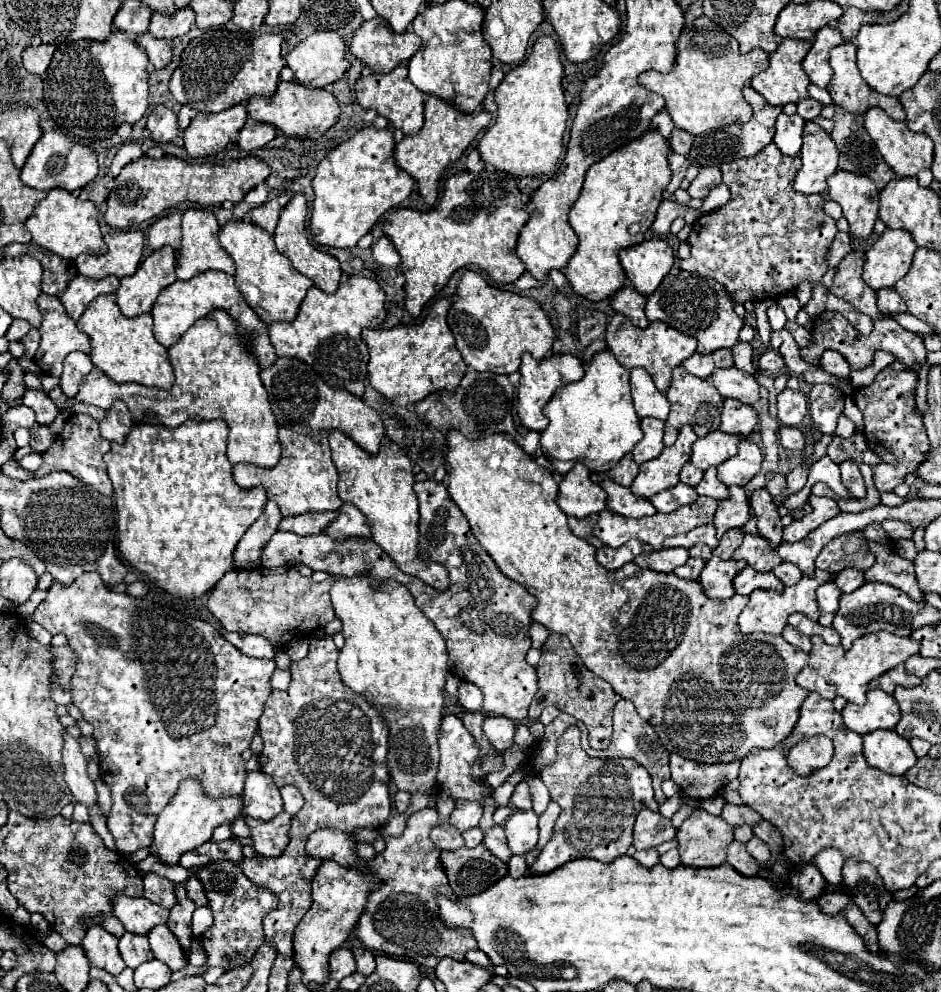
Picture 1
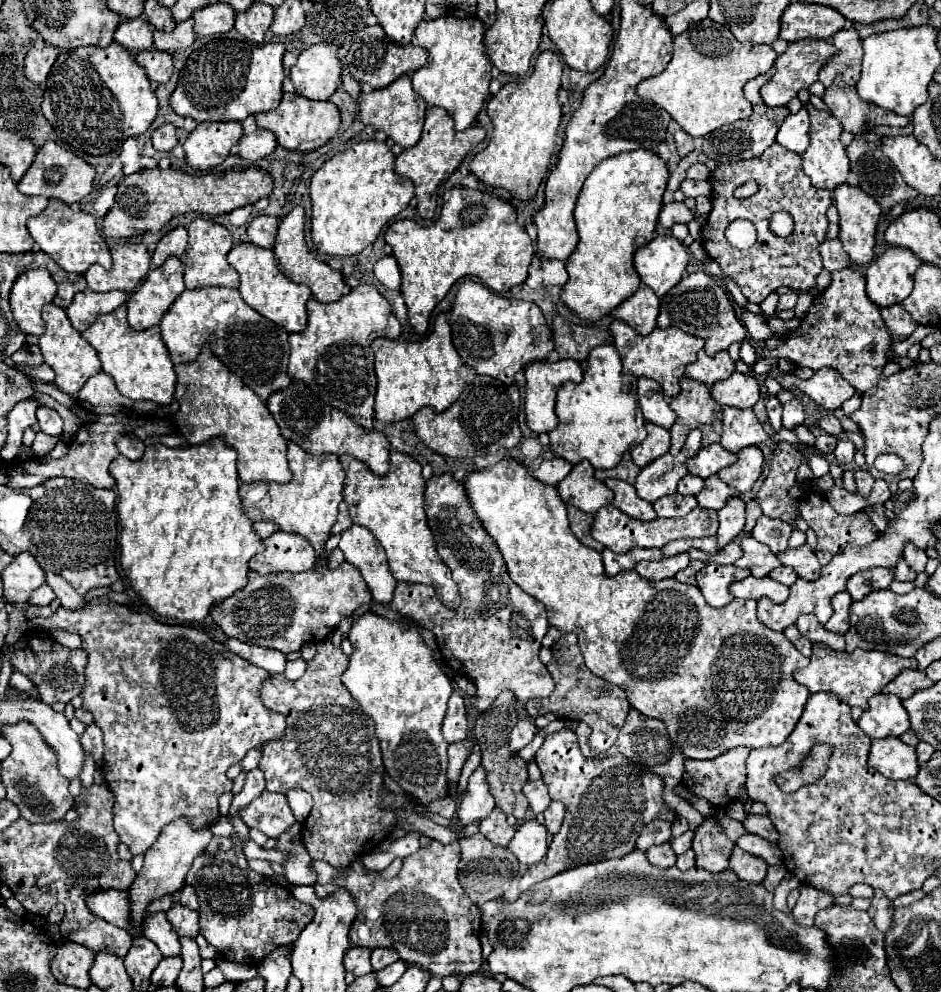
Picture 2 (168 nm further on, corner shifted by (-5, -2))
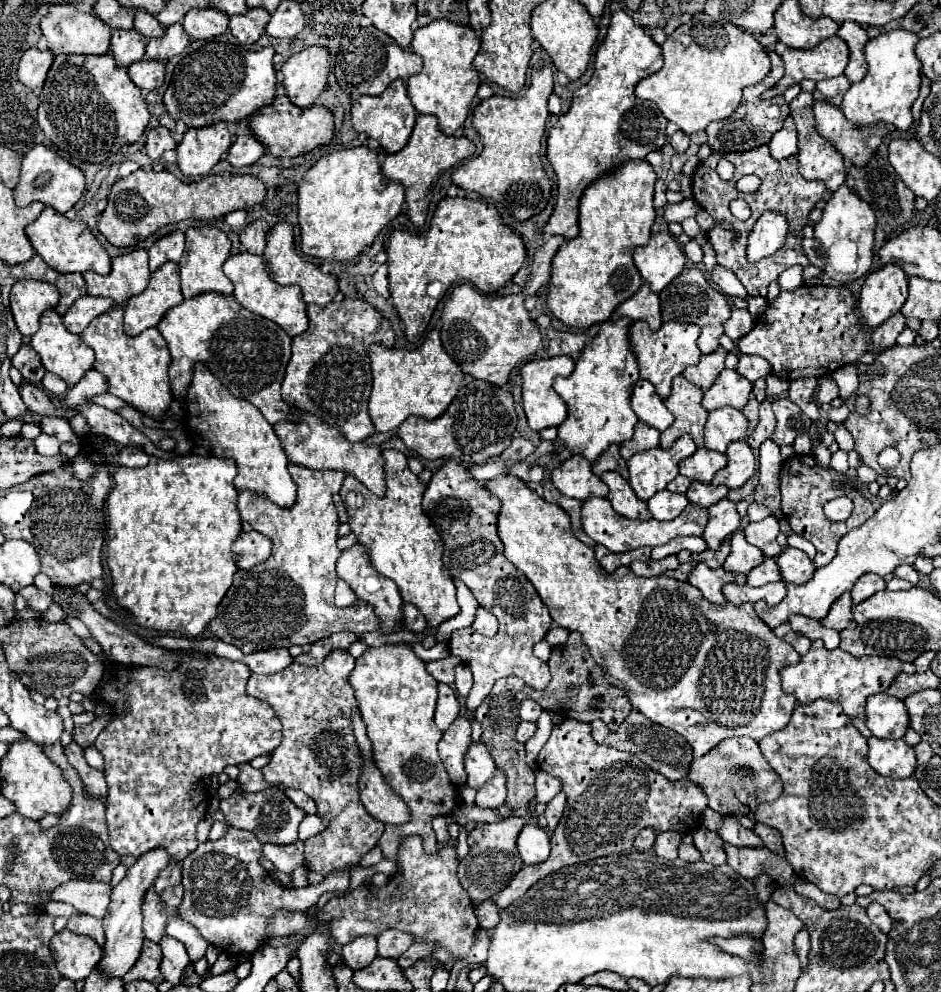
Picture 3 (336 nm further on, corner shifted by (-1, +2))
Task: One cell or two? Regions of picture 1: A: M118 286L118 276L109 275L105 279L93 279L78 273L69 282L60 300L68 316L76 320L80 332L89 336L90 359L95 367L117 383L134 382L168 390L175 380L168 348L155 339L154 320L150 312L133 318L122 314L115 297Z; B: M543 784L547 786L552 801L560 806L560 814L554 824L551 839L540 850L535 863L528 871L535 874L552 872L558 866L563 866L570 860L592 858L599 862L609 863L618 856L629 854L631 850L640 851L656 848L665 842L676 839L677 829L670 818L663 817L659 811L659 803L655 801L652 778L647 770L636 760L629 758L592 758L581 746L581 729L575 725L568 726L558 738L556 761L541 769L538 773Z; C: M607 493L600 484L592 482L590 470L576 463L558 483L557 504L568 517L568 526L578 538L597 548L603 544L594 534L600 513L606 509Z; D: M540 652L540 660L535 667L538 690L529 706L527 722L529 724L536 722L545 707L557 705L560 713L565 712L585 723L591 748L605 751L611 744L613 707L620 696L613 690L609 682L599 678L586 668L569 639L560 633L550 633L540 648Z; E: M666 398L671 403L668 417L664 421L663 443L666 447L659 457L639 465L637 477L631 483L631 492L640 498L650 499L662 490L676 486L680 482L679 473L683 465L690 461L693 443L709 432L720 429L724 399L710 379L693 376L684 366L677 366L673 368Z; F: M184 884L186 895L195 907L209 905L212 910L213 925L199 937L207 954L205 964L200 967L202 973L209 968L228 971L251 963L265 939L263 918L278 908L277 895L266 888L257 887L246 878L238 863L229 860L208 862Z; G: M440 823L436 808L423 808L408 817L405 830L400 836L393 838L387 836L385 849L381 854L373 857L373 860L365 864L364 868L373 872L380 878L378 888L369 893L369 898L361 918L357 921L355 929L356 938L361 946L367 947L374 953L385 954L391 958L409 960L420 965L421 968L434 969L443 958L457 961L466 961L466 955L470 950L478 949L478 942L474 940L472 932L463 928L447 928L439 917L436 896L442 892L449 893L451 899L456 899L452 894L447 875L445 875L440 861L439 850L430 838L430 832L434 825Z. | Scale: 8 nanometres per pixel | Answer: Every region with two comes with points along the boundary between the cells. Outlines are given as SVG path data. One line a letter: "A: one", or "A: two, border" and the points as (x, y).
A: two, border (114, 293), (97, 295), (76, 320)
B: two, border (657, 811), (644, 807), (636, 815), (631, 835), (632, 849)
C: two, border (599, 513), (589, 514), (581, 518), (568, 517)
D: one
E: two, border (698, 437), (686, 424), (678, 431), (674, 442), (666, 447)
F: two, border (195, 876), (205, 892), (208, 904)
G: one

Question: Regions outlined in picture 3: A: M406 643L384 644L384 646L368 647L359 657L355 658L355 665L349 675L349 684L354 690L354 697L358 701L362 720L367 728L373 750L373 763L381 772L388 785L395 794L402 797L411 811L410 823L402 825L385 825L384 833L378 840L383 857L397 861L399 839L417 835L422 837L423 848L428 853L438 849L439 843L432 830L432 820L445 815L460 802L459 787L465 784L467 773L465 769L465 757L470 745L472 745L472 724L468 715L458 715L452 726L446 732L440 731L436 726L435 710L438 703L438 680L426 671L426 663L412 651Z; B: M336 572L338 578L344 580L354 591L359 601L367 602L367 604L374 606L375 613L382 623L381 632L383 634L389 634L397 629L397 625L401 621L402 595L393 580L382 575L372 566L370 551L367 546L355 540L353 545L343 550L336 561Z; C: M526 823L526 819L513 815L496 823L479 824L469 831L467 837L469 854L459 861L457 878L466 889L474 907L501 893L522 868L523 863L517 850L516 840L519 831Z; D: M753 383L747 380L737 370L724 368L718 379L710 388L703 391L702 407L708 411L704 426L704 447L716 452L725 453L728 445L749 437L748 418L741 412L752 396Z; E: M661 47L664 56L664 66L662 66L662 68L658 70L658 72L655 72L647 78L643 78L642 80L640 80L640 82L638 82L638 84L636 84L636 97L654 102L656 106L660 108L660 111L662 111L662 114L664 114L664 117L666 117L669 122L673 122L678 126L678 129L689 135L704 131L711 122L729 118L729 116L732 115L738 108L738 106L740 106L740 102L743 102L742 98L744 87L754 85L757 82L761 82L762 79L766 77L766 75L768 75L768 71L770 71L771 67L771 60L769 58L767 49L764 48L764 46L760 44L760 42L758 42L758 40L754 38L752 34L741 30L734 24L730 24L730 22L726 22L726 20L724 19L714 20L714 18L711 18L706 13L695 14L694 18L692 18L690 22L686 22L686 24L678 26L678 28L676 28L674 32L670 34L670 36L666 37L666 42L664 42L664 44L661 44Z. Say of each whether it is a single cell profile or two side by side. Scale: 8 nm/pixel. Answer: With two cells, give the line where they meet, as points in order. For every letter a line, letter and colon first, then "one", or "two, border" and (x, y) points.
A: two, border (443, 733), (437, 741), (436, 747), (447, 776), (458, 787)
B: one
C: one
D: two, border (740, 410), (731, 406), (723, 406), (715, 408), (709, 413)
E: one

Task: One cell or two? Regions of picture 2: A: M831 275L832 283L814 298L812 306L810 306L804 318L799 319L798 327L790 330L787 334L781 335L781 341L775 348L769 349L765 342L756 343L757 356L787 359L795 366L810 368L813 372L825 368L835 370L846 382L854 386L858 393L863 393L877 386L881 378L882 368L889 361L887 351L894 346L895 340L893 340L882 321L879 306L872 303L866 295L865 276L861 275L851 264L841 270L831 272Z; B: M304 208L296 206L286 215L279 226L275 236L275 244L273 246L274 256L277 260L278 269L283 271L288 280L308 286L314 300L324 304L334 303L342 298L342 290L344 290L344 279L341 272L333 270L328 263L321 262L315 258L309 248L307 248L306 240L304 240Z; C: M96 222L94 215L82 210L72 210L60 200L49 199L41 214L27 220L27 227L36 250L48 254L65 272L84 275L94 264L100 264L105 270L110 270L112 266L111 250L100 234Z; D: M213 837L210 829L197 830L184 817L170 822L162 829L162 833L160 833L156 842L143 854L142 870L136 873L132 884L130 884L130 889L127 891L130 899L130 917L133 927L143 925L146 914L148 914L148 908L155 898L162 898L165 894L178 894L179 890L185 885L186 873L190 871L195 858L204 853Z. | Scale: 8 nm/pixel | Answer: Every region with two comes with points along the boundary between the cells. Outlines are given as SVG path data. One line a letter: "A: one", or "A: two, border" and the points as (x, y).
A: one
B: one
C: one
D: one

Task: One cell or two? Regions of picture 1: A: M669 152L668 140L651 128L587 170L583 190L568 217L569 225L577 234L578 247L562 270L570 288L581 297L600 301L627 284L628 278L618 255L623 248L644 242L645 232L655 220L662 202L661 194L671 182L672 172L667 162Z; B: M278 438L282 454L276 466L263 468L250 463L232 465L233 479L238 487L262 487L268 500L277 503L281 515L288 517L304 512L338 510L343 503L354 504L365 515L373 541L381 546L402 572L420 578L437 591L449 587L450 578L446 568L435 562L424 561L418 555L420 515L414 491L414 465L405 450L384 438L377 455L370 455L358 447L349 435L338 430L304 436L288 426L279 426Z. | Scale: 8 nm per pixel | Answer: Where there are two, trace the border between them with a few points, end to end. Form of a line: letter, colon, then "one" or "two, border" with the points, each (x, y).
A: one
B: two, border (328, 431), (327, 442), (331, 453), (331, 460), (338, 476), (337, 493), (343, 502)

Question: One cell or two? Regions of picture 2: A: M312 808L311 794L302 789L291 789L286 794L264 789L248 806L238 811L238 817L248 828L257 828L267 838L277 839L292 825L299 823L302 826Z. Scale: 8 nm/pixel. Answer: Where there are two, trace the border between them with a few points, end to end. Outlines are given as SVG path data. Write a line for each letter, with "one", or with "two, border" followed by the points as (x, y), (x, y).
A: two, border (285, 794), (288, 805), (297, 822)

